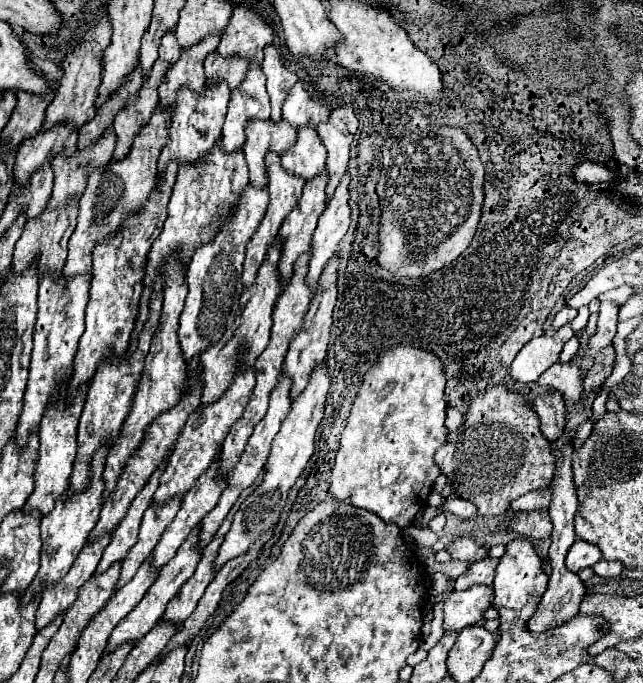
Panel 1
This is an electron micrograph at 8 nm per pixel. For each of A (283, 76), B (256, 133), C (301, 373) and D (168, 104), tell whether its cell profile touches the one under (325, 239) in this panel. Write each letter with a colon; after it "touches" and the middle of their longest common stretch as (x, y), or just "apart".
A: apart
B: apart
C: touches (322, 273)
D: apart

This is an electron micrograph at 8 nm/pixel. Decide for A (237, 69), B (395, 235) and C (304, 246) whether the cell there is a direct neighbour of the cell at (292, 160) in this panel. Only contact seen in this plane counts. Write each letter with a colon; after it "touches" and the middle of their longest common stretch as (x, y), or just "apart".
A: apart
B: apart
C: touches (316, 176)

